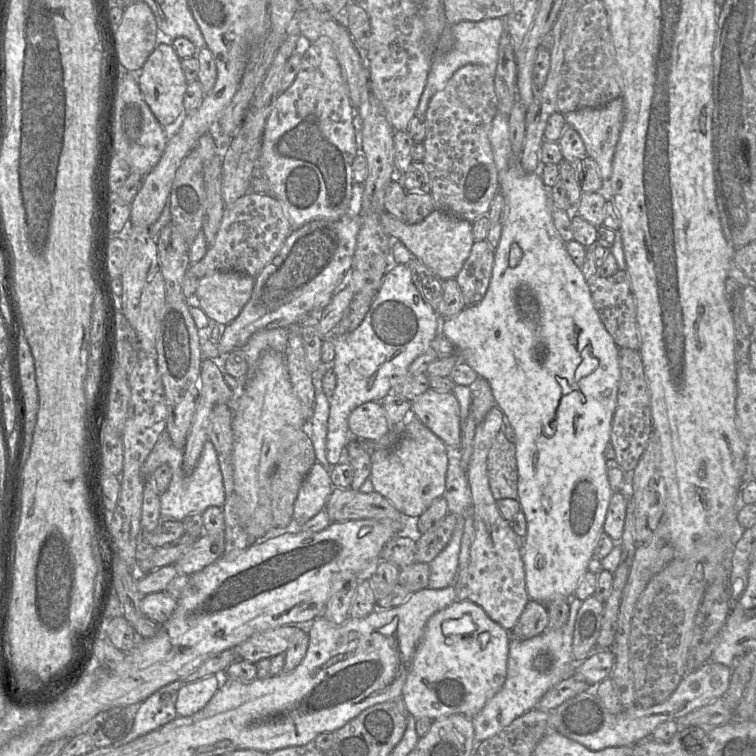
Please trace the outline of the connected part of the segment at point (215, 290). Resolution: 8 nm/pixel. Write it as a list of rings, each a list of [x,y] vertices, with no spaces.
[[[218,271],[198,282],[194,302],[211,322],[222,327],[233,322],[250,300],[255,278],[232,271]]]

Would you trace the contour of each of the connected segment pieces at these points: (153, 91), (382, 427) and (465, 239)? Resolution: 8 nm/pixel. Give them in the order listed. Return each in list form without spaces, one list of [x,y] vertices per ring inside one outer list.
[[[160,40],[137,73],[137,82],[144,101],[162,127],[183,119],[183,99],[188,83],[181,68],[181,59],[171,41]]]
[[[366,402],[350,413],[348,427],[350,435],[358,441],[377,441],[392,426],[380,402]]]
[[[434,209],[417,224],[408,224],[384,212],[381,215],[381,225],[386,234],[393,240],[401,241],[413,258],[418,259],[442,280],[455,279],[475,242],[472,235],[472,223],[438,209]]]

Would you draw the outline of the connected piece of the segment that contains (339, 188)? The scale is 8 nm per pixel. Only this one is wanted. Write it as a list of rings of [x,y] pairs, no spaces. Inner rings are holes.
[[[323,36],[304,52],[295,81],[276,98],[266,123],[256,174],[266,176],[294,230],[314,220],[337,221],[350,211],[354,185],[352,164],[356,156],[354,107],[332,41]]]

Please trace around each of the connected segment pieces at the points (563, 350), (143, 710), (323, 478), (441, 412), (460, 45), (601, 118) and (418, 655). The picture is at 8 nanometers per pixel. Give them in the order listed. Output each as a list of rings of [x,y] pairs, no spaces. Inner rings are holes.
[[[496,113],[492,120],[489,140],[493,150],[494,162],[498,173],[499,191],[505,200],[504,223],[499,243],[494,251],[492,274],[486,294],[480,302],[464,307],[457,315],[443,319],[442,333],[455,347],[460,361],[468,364],[479,377],[486,379],[491,387],[495,406],[505,414],[516,434],[516,462],[518,469],[518,501],[527,522],[527,533],[522,539],[522,560],[525,570],[525,585],[531,600],[547,604],[554,599],[574,596],[577,585],[588,571],[588,564],[598,537],[603,531],[607,509],[613,491],[607,476],[604,450],[610,441],[612,420],[617,405],[620,380],[619,347],[605,329],[594,308],[587,281],[581,269],[575,265],[568,254],[565,242],[558,234],[551,214],[552,200],[550,189],[545,186],[539,172],[528,173],[521,166],[520,158],[513,152],[509,138],[508,116]]]
[[[159,690],[151,694],[139,703],[132,729],[128,735],[111,746],[119,747],[127,744],[174,720],[178,716],[175,709],[176,700],[177,692],[171,693],[169,700],[162,700]]]
[[[318,461],[304,478],[294,503],[293,518],[297,525],[304,524],[325,509],[332,492],[330,474]]]
[[[428,389],[410,402],[410,416],[418,418],[446,447],[460,447],[460,408],[453,392]]]
[[[491,18],[477,22],[461,21],[456,25],[447,26],[436,44],[436,51],[432,56],[431,69],[415,116],[425,118],[427,107],[432,96],[443,90],[449,79],[461,67],[467,64],[478,64],[488,68],[492,74],[495,74],[498,48],[503,33],[504,22],[501,18]]]
[[[617,97],[598,108],[583,108],[564,114],[569,127],[575,129],[593,159],[604,182],[612,173],[613,157],[623,124],[624,103]]]
[[[456,600],[426,623],[402,689],[402,699],[415,719],[437,720],[454,714],[474,718],[506,679],[510,632],[471,601]]]

